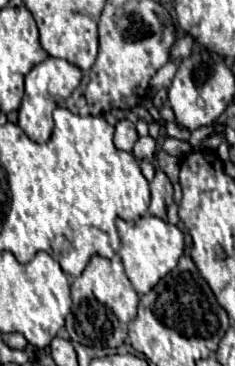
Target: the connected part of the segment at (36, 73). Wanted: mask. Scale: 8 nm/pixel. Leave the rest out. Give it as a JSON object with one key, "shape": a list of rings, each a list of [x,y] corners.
{"shape":[[[48,57],[42,63],[38,63],[28,75],[26,75],[26,93],[24,93],[24,101],[18,109],[18,125],[20,129],[36,143],[46,143],[48,137],[52,137],[52,129],[54,129],[54,121],[52,121],[52,111],[56,107],[62,105],[60,99],[68,99],[72,95],[72,91],[80,85],[82,81],[82,71],[68,63],[66,59],[56,59],[56,57]]]}

